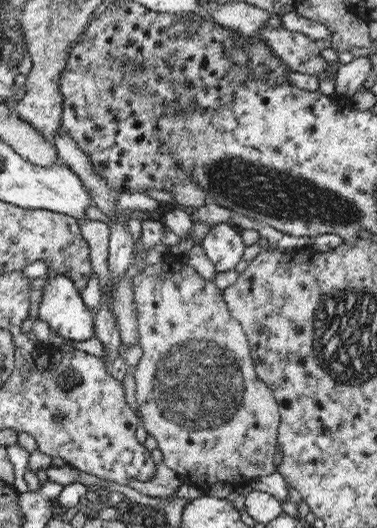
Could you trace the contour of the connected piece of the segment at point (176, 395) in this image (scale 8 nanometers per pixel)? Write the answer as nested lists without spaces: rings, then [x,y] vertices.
[[[166,257],[160,264],[147,265],[132,278],[131,290],[138,324],[136,344],[143,350],[139,362],[132,368],[135,383],[135,406],[137,406],[137,416],[139,416],[140,422],[139,429],[155,439],[157,449],[161,452],[162,464],[173,469],[173,472],[177,473],[183,482],[192,482],[203,488],[215,484],[215,482],[235,484],[235,480],[244,480],[246,483],[247,480],[257,477],[264,478],[268,474],[274,473],[273,450],[276,445],[279,423],[277,404],[275,404],[271,390],[256,377],[244,330],[235,319],[230,317],[222,299],[222,291],[215,288],[211,281],[199,277],[193,267],[178,257]]]

